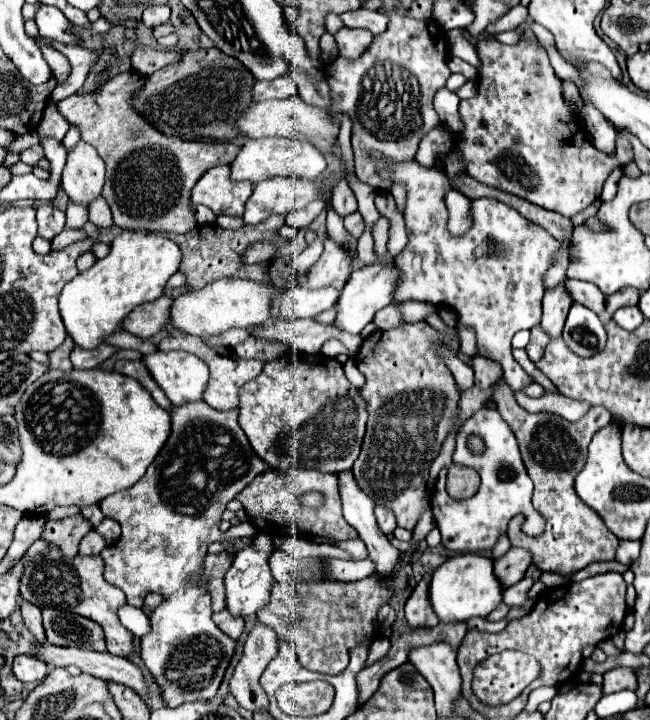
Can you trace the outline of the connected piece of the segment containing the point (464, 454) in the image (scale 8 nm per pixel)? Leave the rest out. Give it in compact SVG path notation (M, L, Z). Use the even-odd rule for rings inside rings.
M480 408L472 414L458 432L458 444L452 460L462 466L470 466L480 474L480 488L472 498L454 500L446 492L446 474L448 468L440 470L436 486L432 490L432 514L434 522L442 534L442 546L454 552L480 552L488 550L496 544L498 536L506 532L508 522L516 514L524 514L526 520L523 532L530 537L539 536L545 529L545 519L532 508L532 480L524 468L520 458L518 442L510 426L502 420L502 416L494 408ZM478 436L484 442L484 452L476 454L468 448L468 438Z

